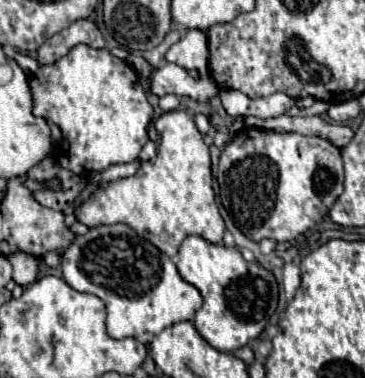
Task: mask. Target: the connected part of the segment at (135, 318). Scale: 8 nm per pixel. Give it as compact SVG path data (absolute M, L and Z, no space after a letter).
M118 223L108 227L92 227L86 235L74 237L70 247L62 253L60 263L64 281L82 293L92 293L100 297L106 303L106 331L114 339L126 339L126 337L138 337L142 333L160 333L168 325L188 321L194 317L194 313L202 307L202 295L200 291L186 283L172 263L170 257L166 257L160 249L156 249L146 239L138 237L130 227Z

